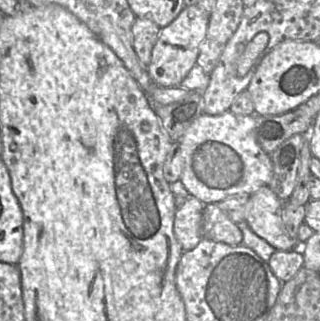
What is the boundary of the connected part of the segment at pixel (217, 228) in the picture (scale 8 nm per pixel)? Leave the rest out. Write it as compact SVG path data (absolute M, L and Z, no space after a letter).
M207 204L202 212L203 236L230 246L242 244L243 235L237 224L234 223L218 206Z

